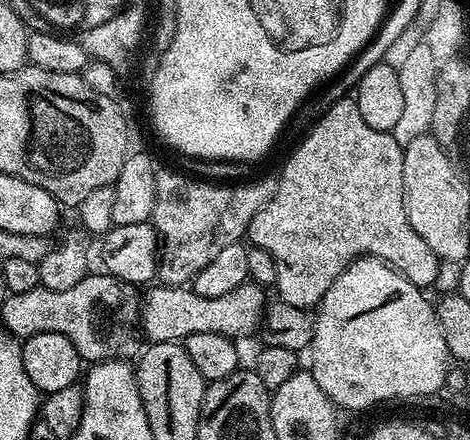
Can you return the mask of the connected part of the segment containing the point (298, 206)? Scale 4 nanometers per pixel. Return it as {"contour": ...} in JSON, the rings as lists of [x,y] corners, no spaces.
{"contour":[[[349,95],[338,96],[336,103],[312,124],[309,134],[298,143],[297,150],[286,159],[279,172],[275,195],[249,224],[248,244],[267,251],[267,255],[275,259],[276,296],[291,303],[291,307],[313,309],[321,304],[331,283],[359,257],[378,257],[380,261],[389,262],[422,291],[428,290],[428,285],[429,288],[436,286],[441,261],[407,219],[402,145],[392,133],[380,133],[375,127],[367,127],[356,100]]]}

